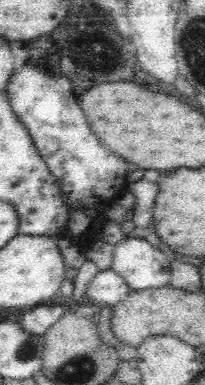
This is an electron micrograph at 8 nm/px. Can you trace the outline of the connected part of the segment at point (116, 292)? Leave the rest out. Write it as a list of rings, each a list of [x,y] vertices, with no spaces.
[[[100,270],[87,284],[84,296],[92,299],[94,304],[106,304],[113,307],[123,296],[130,292],[130,287],[125,283],[115,270]]]

